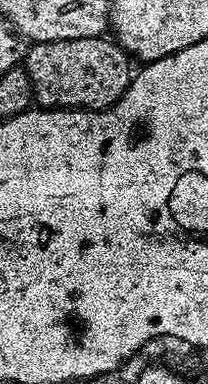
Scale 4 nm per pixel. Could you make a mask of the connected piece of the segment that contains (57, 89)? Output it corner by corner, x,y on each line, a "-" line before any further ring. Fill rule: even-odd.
109,39
32,43
26,51
26,70
35,102
44,109
103,111
105,107
113,107
131,83
134,67
128,64
129,56
119,42

